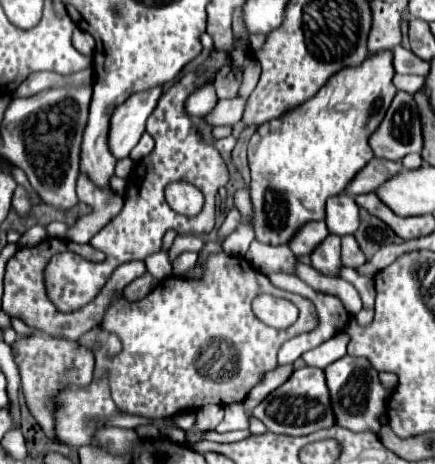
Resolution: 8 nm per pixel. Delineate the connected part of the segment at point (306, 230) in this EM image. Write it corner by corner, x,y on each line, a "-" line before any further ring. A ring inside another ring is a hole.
308,222
306,226
302,226
302,230
298,230
298,234
294,234
294,242
290,242
288,248
296,256
308,256
326,236
328,228
324,222

